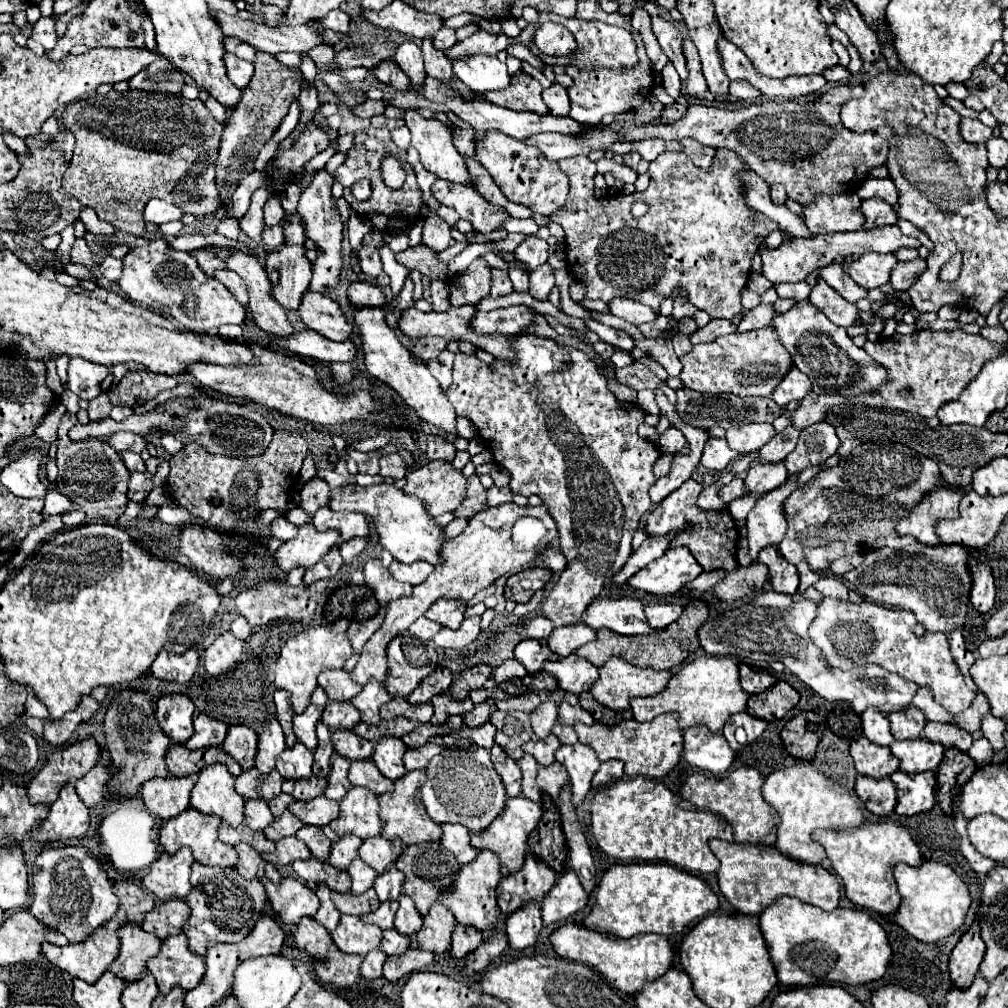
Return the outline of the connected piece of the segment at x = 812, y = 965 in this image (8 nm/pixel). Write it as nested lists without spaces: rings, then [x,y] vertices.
[[[780,898],[760,914],[760,928],[778,972],[778,980],[786,986],[810,984],[868,984],[884,976],[892,958],[884,928],[862,910],[836,908],[824,912],[796,898]]]

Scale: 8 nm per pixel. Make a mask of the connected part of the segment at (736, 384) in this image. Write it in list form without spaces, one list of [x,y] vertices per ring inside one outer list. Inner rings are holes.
[[[772,326],[754,332],[734,332],[708,344],[696,344],[692,352],[680,360],[684,364],[680,378],[686,388],[702,394],[736,394],[740,398],[770,396],[794,366],[790,352],[780,344]]]

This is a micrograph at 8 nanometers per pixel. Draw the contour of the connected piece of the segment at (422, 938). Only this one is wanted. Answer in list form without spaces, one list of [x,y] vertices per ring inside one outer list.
[[[440,902],[432,904],[428,916],[424,916],[424,924],[416,934],[416,942],[420,950],[428,950],[434,954],[444,954],[450,950],[450,936],[452,928],[456,926],[456,918],[448,908]]]

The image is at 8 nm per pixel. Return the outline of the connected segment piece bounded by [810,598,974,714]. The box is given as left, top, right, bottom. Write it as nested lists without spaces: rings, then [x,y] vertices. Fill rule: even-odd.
[[[824,598],[818,606],[818,616],[810,628],[812,642],[824,652],[832,666],[852,668],[856,664],[874,662],[890,672],[896,672],[918,686],[930,686],[934,700],[950,714],[958,714],[970,706],[974,692],[964,684],[964,678],[952,658],[948,638],[942,632],[928,632],[922,638],[914,634],[916,618],[912,612],[884,608],[876,602],[864,600],[860,606]]]

